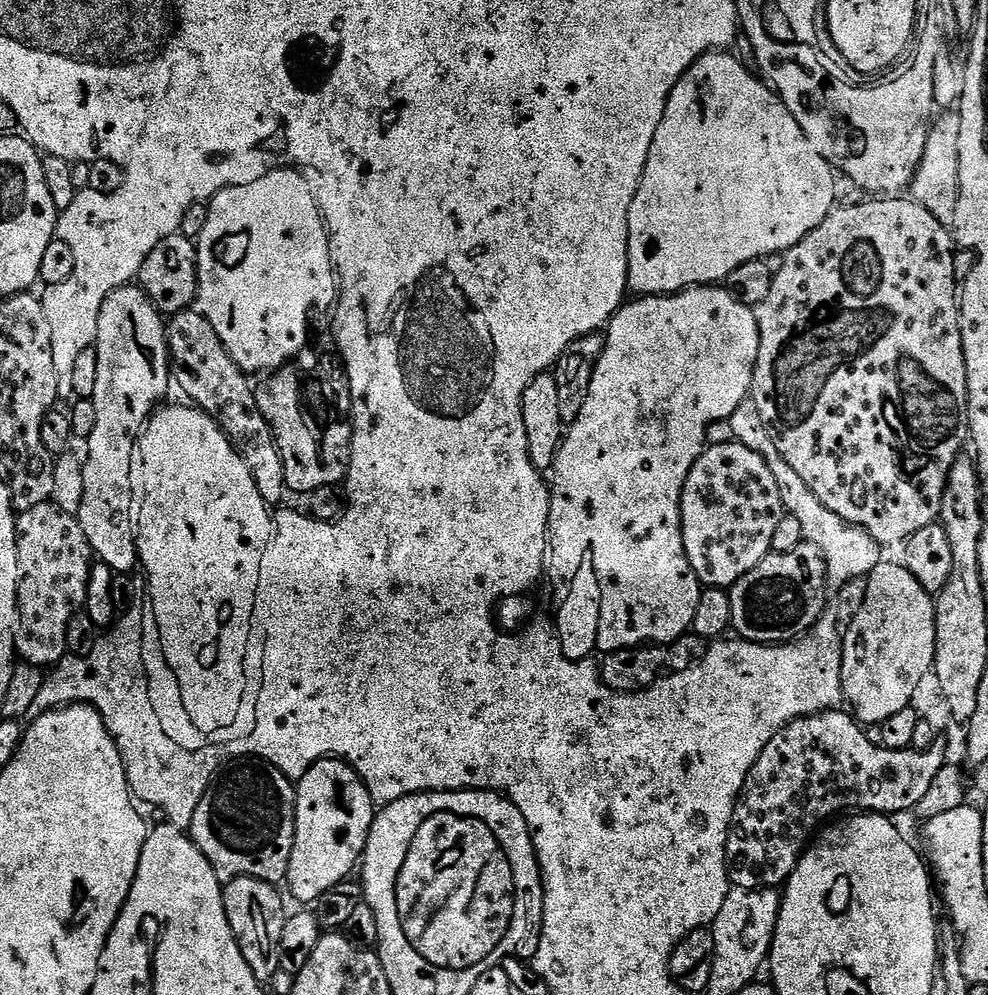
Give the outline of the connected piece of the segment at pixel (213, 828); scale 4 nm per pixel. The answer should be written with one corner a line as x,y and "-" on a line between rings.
240,762
235,766
215,777
194,812
196,845
225,877
252,876
283,885
296,837
296,784
267,762

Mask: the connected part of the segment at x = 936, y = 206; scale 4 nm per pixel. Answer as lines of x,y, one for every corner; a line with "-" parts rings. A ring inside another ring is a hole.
957,111
941,113
929,129
927,146
908,192
916,203
930,210
938,222
954,233
957,224
958,198
960,197
960,161
962,145
962,120

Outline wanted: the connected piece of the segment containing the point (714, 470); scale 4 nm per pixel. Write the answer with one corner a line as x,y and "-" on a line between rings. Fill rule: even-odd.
747,443
744,444
716,444
713,448
712,445
705,447
703,454
696,459
696,464
690,470
690,474
684,483
684,492
680,495
680,529
684,539
686,558
694,570
694,574
700,579
701,585
708,588
731,589
732,585
737,584
745,574
758,567
773,551
774,545
772,543
775,542
776,531
780,528
780,516
785,515
784,503
778,490
778,482
774,482
774,474
770,474
770,466
766,466
766,462
760,457
755,448

